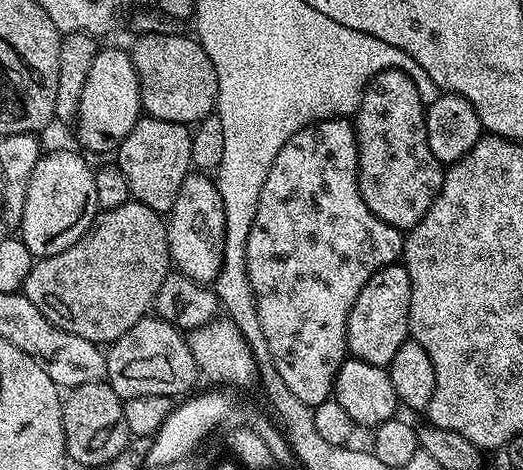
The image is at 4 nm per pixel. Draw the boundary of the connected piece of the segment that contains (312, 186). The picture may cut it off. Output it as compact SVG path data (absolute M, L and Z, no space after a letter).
M349 118L321 119L318 123L311 123L309 127L300 129L276 153L276 161L272 161L272 169L268 169L268 178L264 180L264 189L260 189L260 205L256 205L256 221L252 221L252 233L248 233L248 265L250 266L250 280L254 286L254 296L258 302L258 316L264 325L264 333L268 337L270 352L278 372L288 381L288 389L304 401L311 409L326 402L334 393L334 379L342 364L348 358L346 349L346 326L352 305L356 305L356 297L360 297L360 289L368 285L368 277L390 263L399 262L404 235L401 230L390 227L380 217L372 213L365 204L358 184L358 138L354 132L354 124Z

